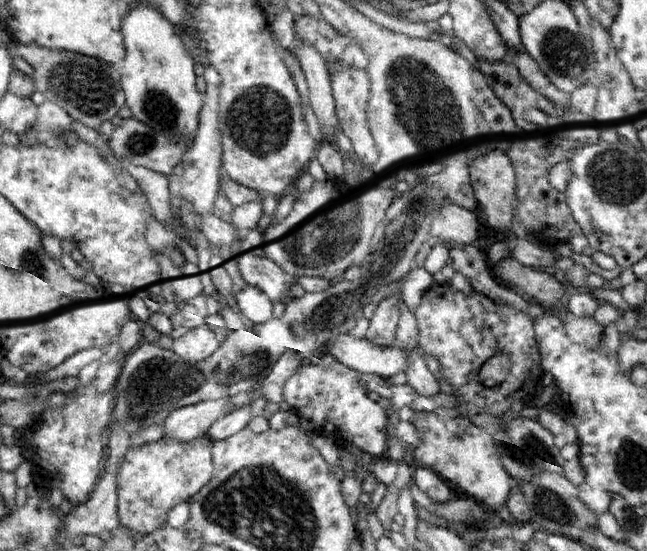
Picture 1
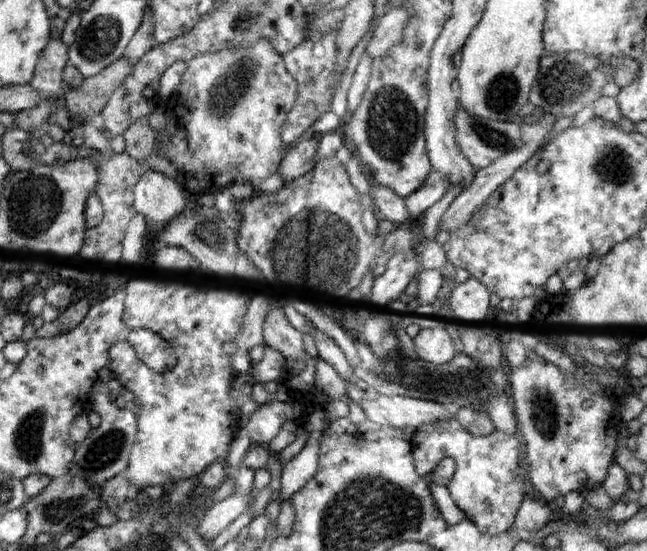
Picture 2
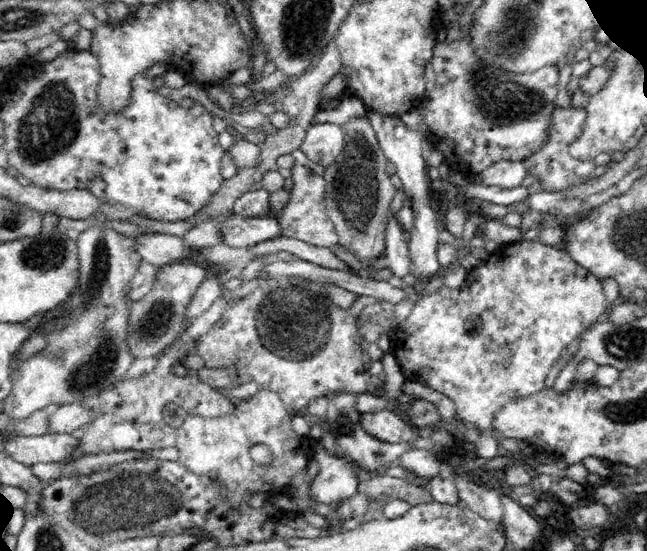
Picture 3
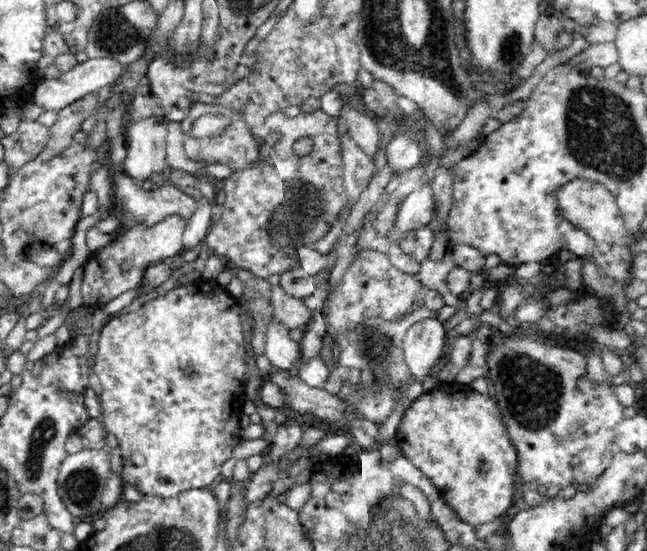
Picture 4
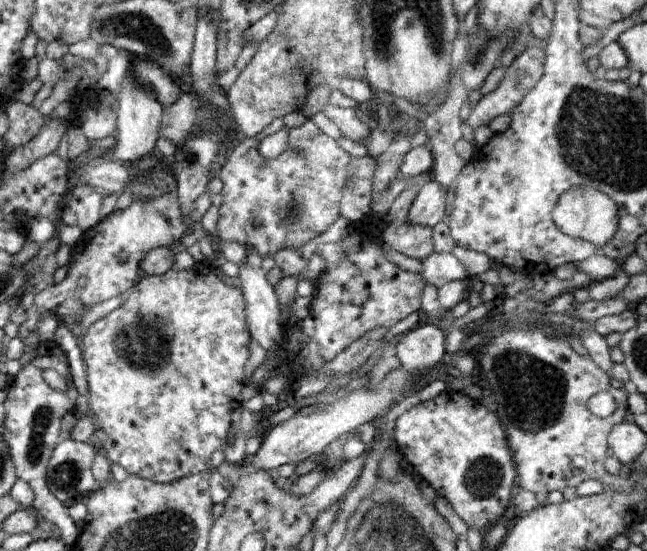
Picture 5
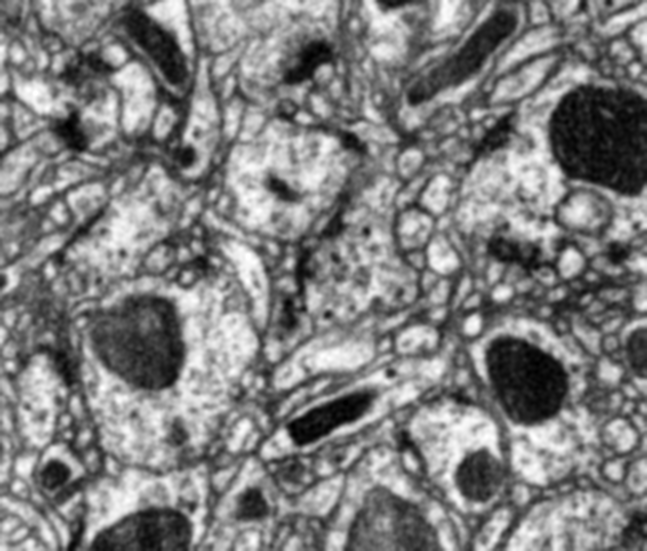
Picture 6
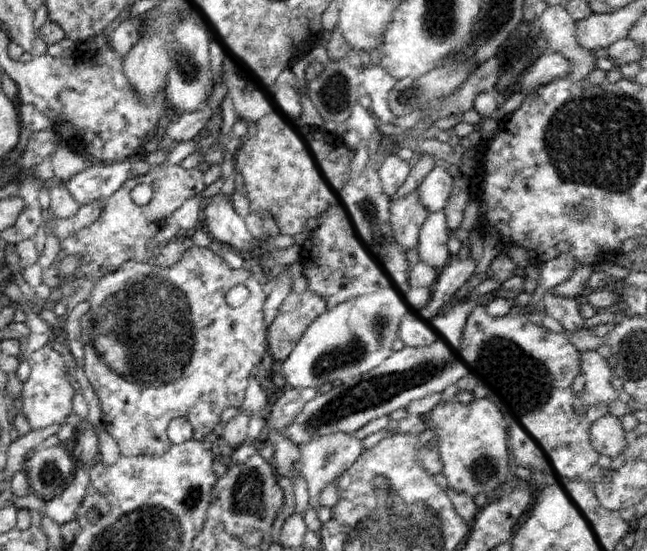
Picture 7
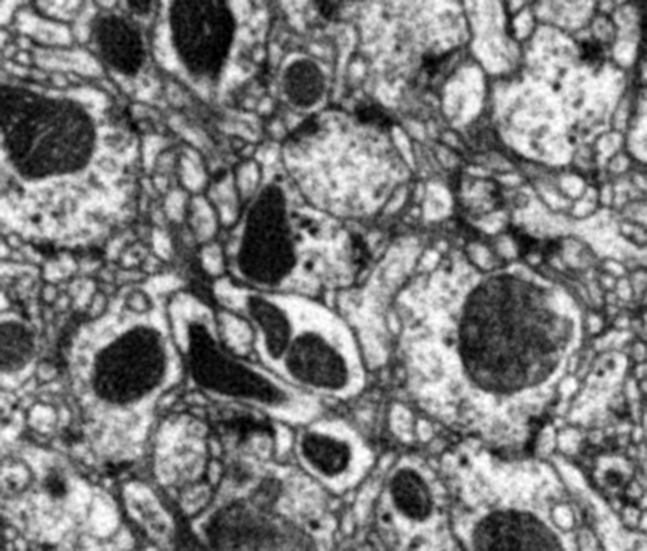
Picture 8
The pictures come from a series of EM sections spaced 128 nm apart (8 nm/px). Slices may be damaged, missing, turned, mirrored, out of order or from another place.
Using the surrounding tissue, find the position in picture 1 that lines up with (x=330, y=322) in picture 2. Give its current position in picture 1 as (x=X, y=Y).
(x=325, y=336)

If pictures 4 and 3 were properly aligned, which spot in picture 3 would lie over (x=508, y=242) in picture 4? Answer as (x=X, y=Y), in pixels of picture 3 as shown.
(x=191, y=141)

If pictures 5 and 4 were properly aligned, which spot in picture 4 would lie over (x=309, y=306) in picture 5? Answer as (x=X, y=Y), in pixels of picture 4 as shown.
(x=312, y=315)

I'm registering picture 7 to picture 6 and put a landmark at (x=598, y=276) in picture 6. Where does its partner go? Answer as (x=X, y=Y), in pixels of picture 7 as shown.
(x=593, y=280)

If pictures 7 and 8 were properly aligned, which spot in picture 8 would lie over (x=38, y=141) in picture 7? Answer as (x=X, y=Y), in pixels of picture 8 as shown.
(x=613, y=145)

